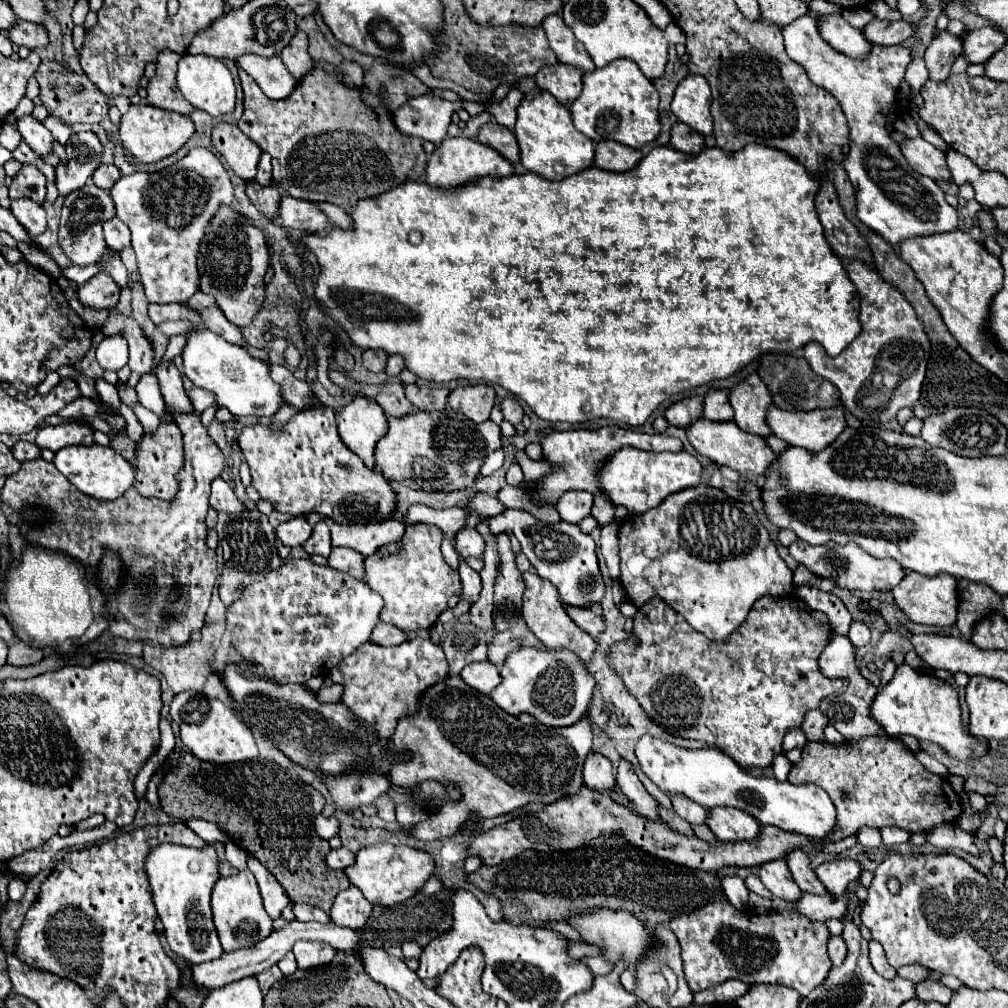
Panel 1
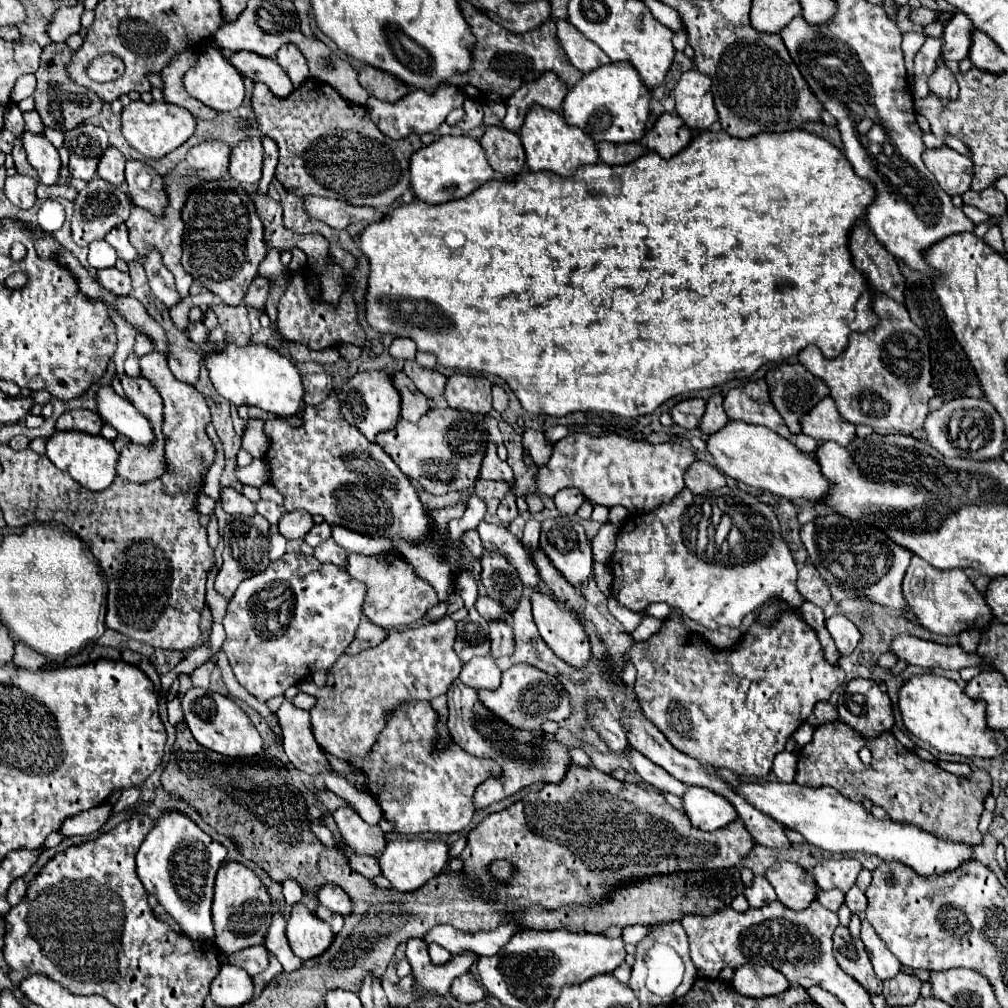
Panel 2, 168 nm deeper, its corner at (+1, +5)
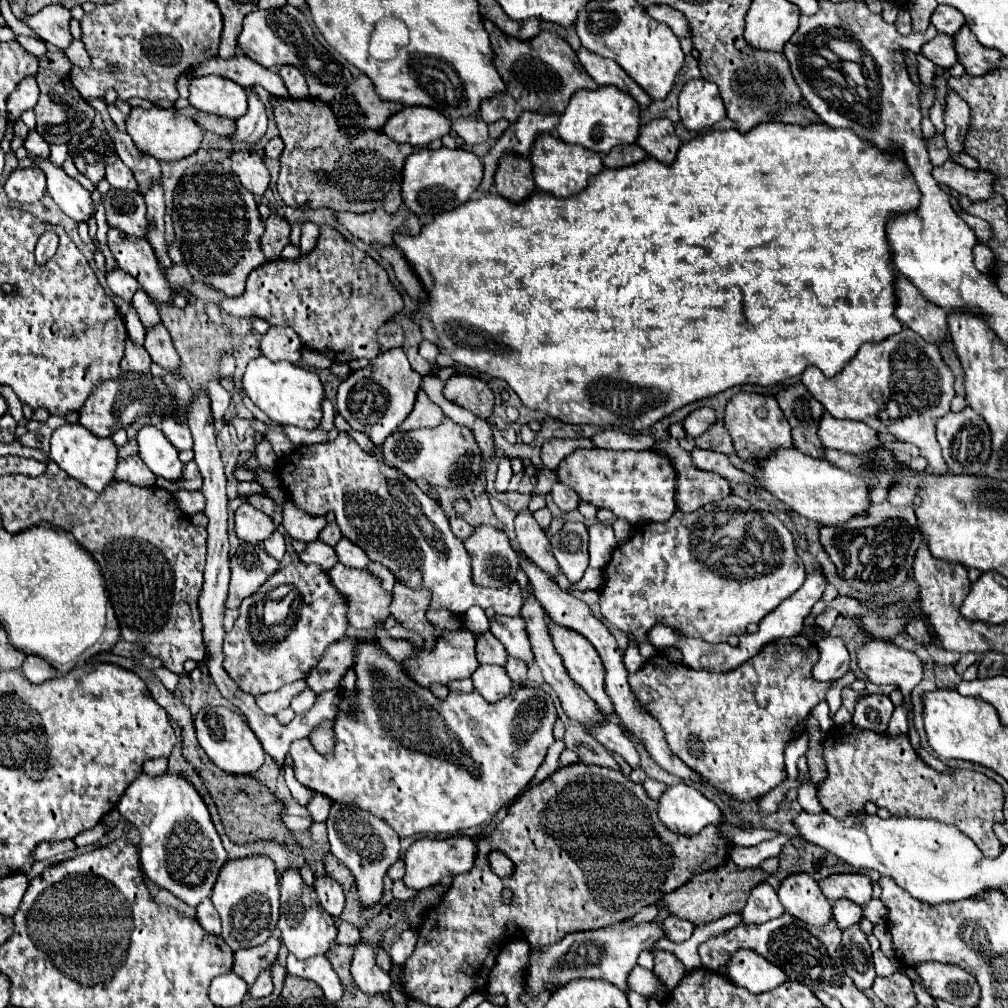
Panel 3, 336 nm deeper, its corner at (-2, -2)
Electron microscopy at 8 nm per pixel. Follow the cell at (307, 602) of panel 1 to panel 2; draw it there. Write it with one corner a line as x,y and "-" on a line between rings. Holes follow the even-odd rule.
286,553
270,563
266,571
242,581
228,603
228,613
224,617
226,639
222,643
222,651
226,653
238,683
260,701
268,701
270,697
282,695
288,685
296,685
296,681
314,671
330,669
356,635
358,623
364,617
364,597
366,587
360,585
360,581
354,581
354,577
350,577
342,567
320,563
302,553

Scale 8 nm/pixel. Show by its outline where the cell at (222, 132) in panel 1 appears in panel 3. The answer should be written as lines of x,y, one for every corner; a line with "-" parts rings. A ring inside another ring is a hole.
237,150
231,156
233,160
233,172
239,176
241,184
257,196
263,196
263,192
269,186
269,170
265,168
263,158
255,150

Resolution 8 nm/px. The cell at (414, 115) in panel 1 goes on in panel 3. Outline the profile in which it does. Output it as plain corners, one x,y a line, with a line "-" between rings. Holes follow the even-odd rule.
405,106
395,112
383,126
383,132
399,142
411,146
425,146
449,132
449,118
435,108

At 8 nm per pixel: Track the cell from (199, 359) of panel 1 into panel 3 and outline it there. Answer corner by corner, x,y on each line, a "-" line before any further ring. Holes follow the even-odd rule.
265,356
253,358
243,376
243,390
255,406
259,406
271,420
279,424
293,424
299,428
317,428
321,422
323,386
311,368
301,368
291,362
271,362

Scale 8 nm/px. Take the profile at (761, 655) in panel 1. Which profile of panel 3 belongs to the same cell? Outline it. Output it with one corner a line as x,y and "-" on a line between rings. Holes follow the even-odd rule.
795,638
765,644
753,660
747,660
743,666
725,674
693,670
671,662
659,652
647,660
641,670
629,676
629,684
645,710
659,720
673,754
677,754
695,772
701,772
709,784
721,788
727,796
737,800
753,800
765,796
785,780
783,754
787,744
805,734
809,712
825,700
829,688
833,686
833,682
819,682
813,678
813,666
817,660
819,650
815,642
799,642

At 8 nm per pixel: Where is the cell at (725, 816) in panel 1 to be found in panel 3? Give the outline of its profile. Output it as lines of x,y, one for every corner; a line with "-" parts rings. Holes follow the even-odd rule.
671,786
659,800
661,822
679,834
699,834
709,824
719,824
723,812
715,802
705,798
695,786

